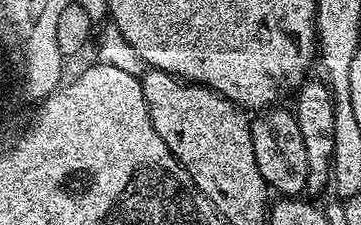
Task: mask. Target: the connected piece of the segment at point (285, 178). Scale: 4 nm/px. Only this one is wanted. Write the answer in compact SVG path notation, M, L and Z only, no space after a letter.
M271 106L257 113L250 120L252 150L256 154L256 166L267 189L278 191L282 198L298 198L306 192L308 182L308 153L304 150L304 137L289 107Z

